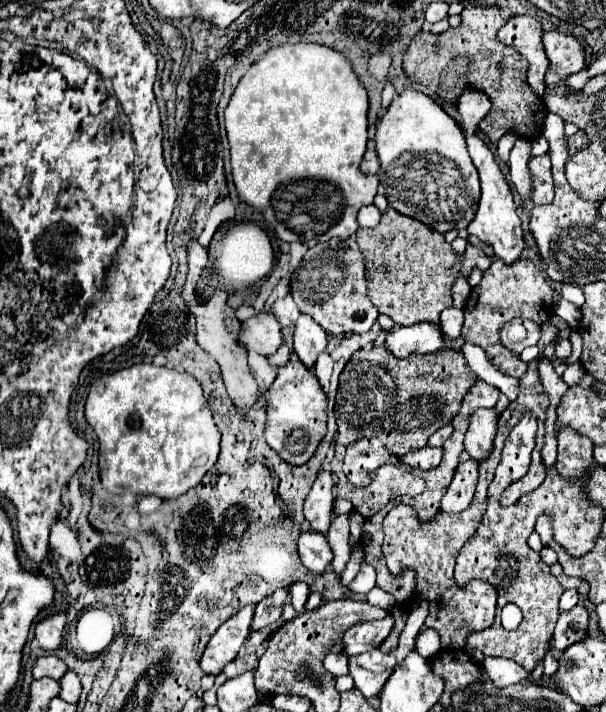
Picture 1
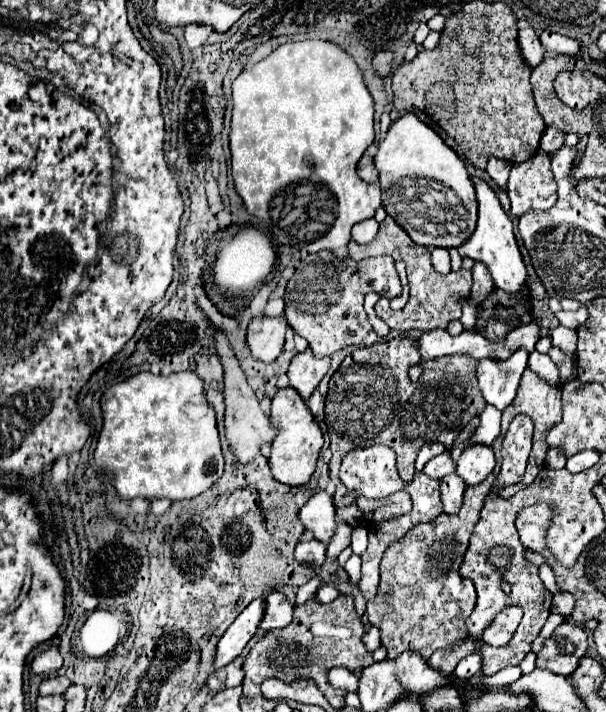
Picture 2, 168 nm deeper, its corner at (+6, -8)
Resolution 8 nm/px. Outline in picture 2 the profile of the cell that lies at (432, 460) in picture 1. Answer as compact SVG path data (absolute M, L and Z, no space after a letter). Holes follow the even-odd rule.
M444 451L442 455L430 459L428 465L424 467L424 473L428 477L432 477L432 479L442 479L442 477L454 473L454 471L456 471L456 463L452 461L452 457L450 457L448 451Z

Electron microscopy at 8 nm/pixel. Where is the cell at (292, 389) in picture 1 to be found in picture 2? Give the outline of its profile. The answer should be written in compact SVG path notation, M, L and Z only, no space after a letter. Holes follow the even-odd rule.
M292 387L280 389L274 399L272 399L272 425L278 429L278 435L272 443L272 453L270 453L270 469L276 481L290 485L290 487L300 487L310 481L312 473L316 471L316 461L322 449L322 431L314 423L314 417L306 403L300 401L300 395Z

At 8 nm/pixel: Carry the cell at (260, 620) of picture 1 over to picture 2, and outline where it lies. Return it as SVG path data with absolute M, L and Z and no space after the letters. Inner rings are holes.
M272 591L266 597L266 613L260 621L260 629L270 631L270 629L280 629L292 623L294 619L294 603L288 601L288 597L280 591Z

